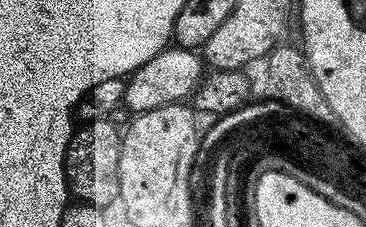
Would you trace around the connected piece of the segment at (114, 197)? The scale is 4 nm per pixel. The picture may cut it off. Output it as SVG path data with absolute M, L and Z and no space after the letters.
M105 119L84 123L72 135L65 154L65 178L70 195L76 201L104 210L118 201L122 145L120 129Z

